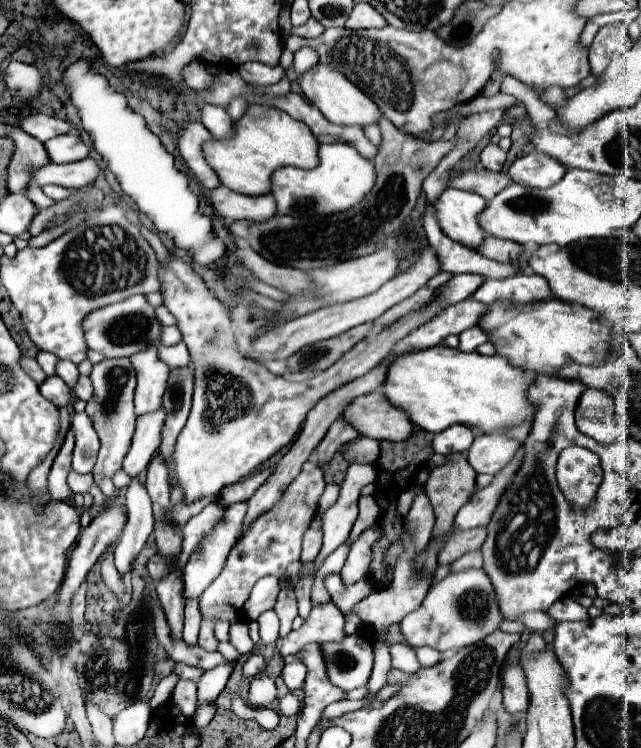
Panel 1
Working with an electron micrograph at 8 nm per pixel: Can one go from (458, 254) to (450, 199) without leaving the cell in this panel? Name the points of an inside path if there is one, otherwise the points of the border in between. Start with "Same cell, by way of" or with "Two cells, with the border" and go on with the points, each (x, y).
Two cells, with the border (430, 209), (434, 213), (440, 229), (451, 240), (455, 240), (455, 242), (459, 242), (463, 246), (473, 248), (473, 250), (477, 249)

